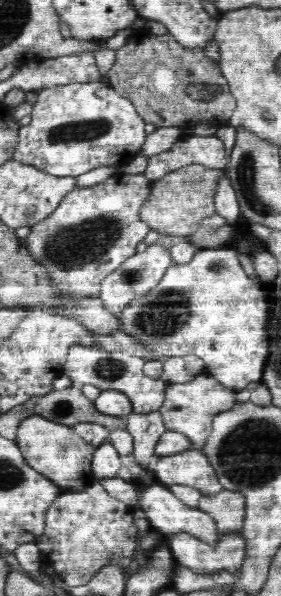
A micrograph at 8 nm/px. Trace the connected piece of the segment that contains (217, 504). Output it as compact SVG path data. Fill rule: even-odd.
M222 489L212 496L203 495L198 509L207 512L218 525L218 533L239 533L245 517L245 498L243 494Z

